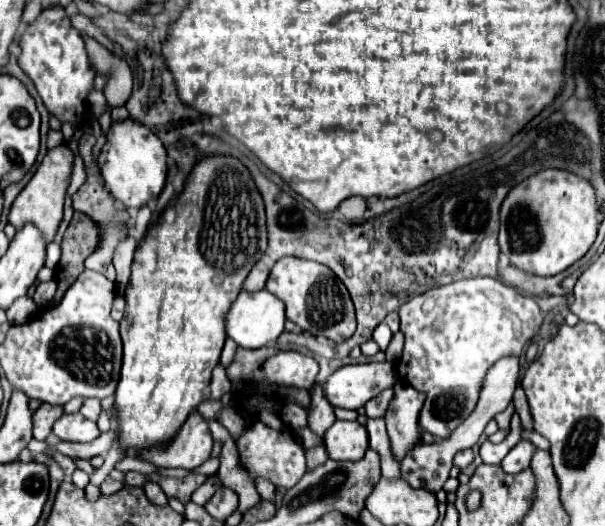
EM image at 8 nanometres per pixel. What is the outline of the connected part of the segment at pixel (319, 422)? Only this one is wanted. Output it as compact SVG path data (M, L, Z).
M316 385L312 389L312 403L310 403L310 415L308 415L308 427L312 431L316 431L318 435L324 435L326 429L336 421L336 415L334 415L334 407L330 405L330 401L326 399L324 395L324 387L322 385Z

